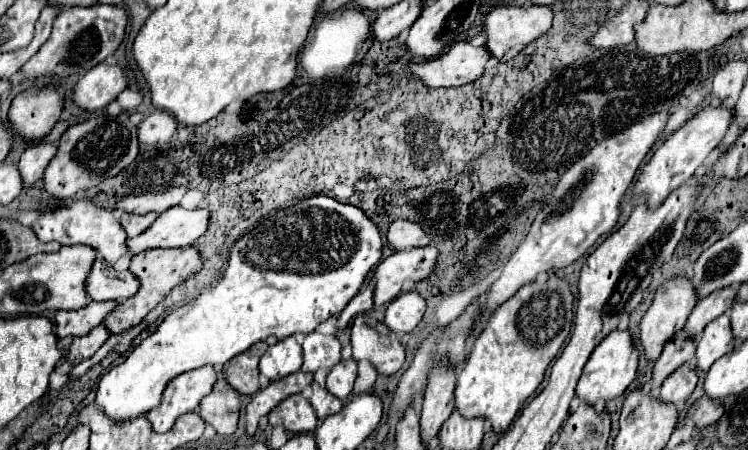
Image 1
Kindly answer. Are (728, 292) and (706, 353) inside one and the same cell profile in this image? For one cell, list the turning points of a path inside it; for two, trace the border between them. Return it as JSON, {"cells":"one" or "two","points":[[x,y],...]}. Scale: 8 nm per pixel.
{"cells":"two","points":[[697,338],[702,334],[702,331],[704,331],[704,329],[712,321],[714,321],[714,319],[717,319],[718,317],[721,317],[724,314]]}

